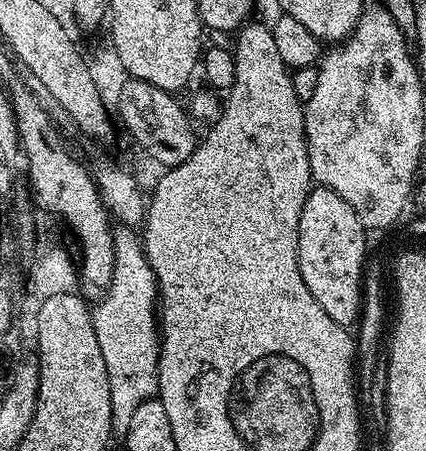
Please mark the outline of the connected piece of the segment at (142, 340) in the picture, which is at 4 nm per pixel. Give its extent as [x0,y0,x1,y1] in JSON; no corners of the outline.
[94,229,160,434]

